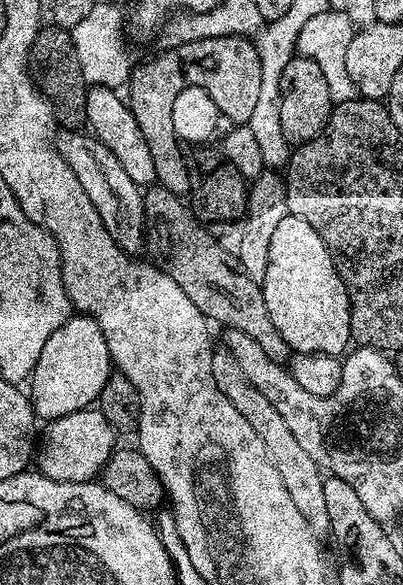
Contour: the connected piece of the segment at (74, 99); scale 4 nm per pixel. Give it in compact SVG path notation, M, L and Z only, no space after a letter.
M55 26L41 27L28 55L28 70L32 77L32 83L40 89L42 95L51 104L55 119L59 123L61 120L64 123L61 125L65 129L79 129L86 121L89 85L78 66L78 54L74 50L71 31Z

